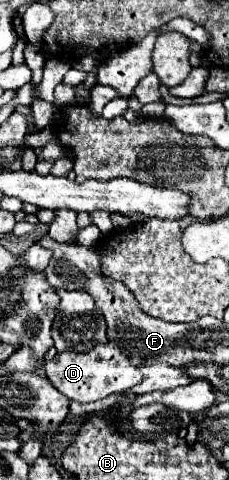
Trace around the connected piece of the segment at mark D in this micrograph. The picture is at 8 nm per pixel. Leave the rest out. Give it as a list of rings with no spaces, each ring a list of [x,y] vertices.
[[[111,341],[107,345],[97,345],[89,353],[57,353],[55,359],[45,363],[45,375],[51,381],[51,385],[59,389],[65,397],[83,403],[93,403],[109,395],[129,391],[141,381],[139,369],[133,367],[121,353],[121,349]]]

